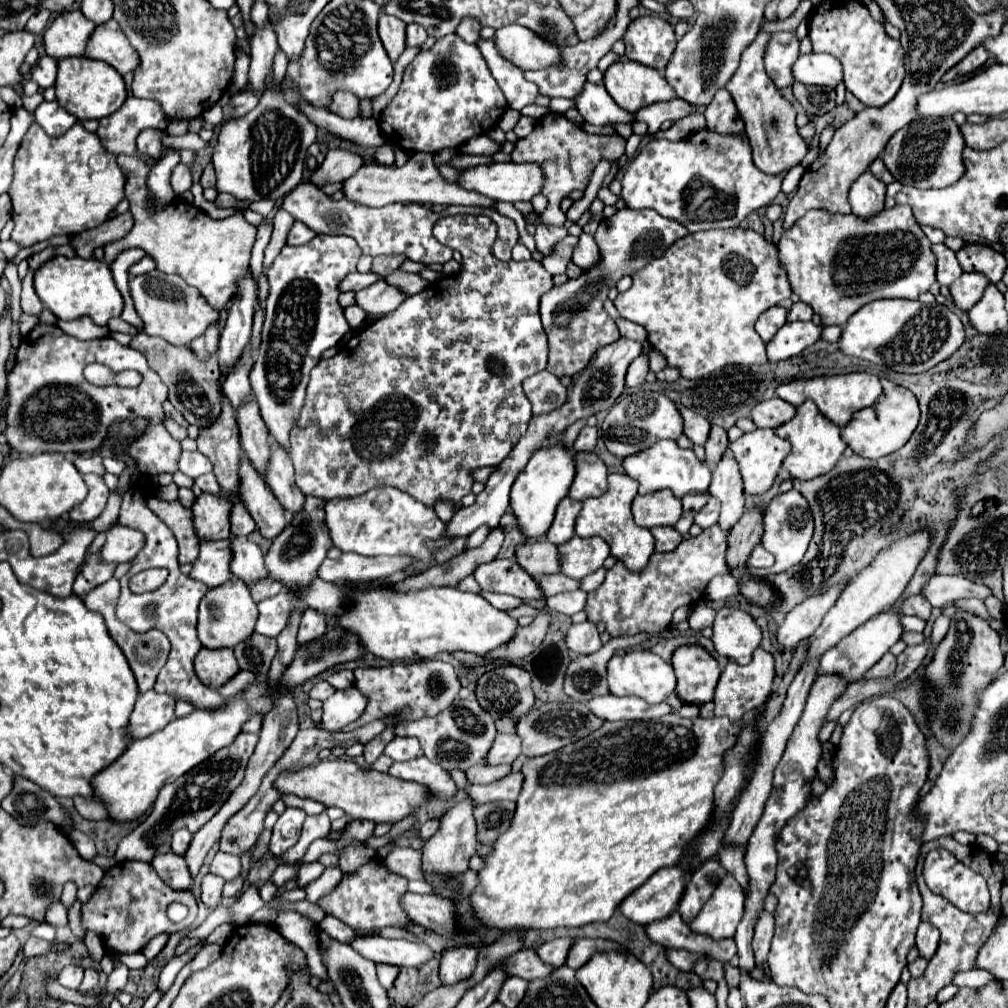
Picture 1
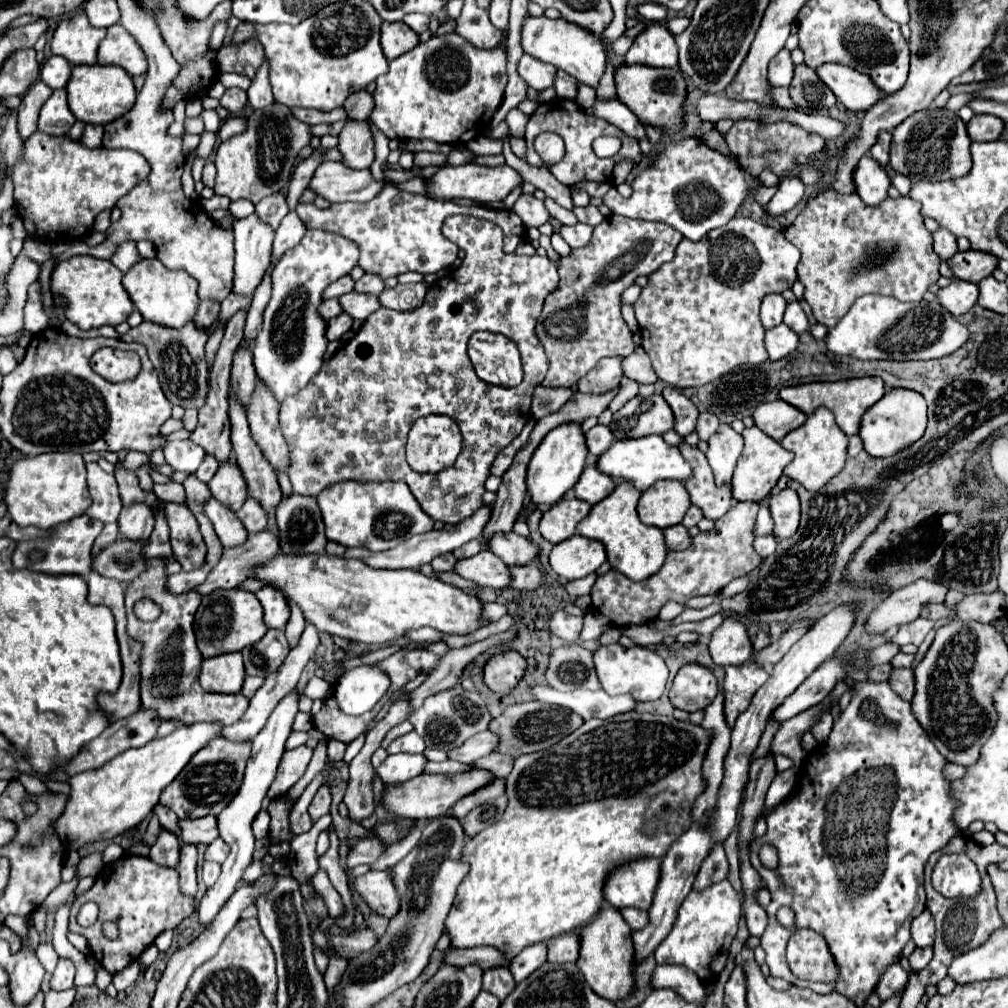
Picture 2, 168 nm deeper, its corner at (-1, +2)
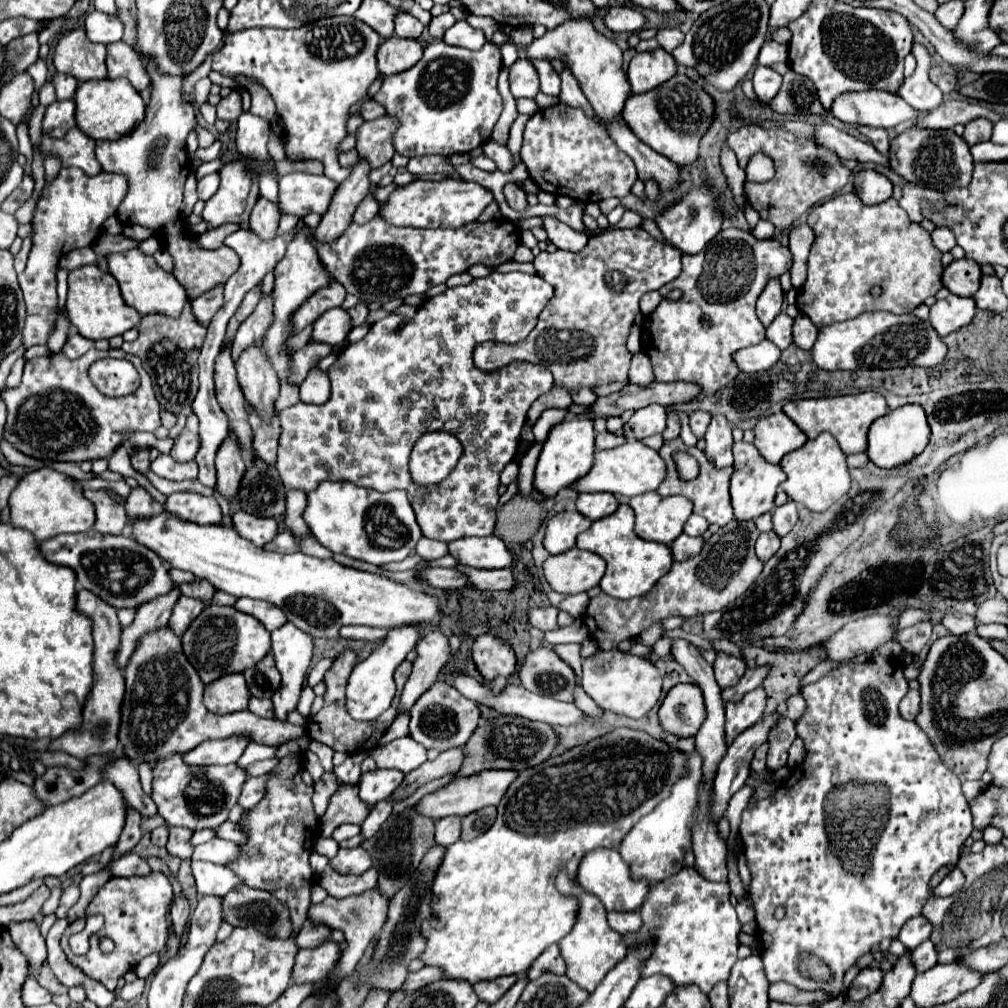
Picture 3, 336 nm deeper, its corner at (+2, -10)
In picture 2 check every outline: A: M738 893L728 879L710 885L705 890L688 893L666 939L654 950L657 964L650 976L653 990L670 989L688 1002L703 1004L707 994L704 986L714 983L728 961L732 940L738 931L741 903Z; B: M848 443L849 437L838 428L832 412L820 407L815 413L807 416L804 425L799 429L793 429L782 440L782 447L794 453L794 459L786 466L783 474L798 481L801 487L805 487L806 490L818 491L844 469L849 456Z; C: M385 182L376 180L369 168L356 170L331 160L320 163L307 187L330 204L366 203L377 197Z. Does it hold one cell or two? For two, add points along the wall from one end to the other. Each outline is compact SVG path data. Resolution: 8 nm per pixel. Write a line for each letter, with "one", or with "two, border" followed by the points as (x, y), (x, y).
A: two, border (656, 964), (681, 964), (686, 966), (699, 980), (705, 983)
B: one
C: one

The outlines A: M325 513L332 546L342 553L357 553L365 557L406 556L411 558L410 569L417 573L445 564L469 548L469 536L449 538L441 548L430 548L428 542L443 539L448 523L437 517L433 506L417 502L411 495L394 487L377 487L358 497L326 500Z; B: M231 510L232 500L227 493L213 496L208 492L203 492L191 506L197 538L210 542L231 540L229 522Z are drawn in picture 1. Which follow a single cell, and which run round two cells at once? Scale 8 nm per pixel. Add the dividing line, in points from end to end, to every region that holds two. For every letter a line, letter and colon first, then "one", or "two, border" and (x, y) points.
A: one
B: one

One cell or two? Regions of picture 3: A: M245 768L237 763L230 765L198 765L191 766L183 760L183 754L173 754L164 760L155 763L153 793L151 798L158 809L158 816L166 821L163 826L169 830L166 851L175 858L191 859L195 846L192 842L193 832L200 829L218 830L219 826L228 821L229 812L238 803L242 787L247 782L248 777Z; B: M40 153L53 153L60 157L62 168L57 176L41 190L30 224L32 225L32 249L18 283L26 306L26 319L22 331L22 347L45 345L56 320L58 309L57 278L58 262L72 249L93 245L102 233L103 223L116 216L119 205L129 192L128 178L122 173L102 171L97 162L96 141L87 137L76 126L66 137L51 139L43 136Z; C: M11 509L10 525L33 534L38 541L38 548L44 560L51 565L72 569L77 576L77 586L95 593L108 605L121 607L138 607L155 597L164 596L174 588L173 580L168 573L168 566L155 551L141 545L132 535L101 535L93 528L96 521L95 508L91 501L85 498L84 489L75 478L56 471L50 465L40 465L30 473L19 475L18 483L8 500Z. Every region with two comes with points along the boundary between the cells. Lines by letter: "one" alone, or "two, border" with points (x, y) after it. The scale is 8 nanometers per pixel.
A: two, border (166, 822), (172, 825), (187, 826), (193, 831)
B: two, border (62, 167), (74, 166), (82, 169), (89, 175), (101, 171)
C: two, border (91, 529), (81, 532), (55, 534), (38, 542)

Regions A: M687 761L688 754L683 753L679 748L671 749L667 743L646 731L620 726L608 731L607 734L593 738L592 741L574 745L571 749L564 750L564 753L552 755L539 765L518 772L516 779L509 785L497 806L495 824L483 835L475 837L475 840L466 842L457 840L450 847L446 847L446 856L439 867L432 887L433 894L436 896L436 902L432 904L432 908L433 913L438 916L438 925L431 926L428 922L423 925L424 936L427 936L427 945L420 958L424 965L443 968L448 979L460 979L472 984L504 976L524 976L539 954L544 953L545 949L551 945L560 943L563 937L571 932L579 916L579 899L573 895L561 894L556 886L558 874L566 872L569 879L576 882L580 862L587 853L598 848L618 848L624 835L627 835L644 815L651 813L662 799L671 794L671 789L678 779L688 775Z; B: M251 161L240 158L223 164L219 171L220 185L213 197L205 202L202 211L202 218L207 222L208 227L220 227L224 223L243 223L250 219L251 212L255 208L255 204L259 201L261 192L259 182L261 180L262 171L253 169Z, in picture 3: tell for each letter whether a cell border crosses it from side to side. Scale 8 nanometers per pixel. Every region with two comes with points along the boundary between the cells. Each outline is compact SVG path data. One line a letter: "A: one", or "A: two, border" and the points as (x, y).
A: one
B: one

